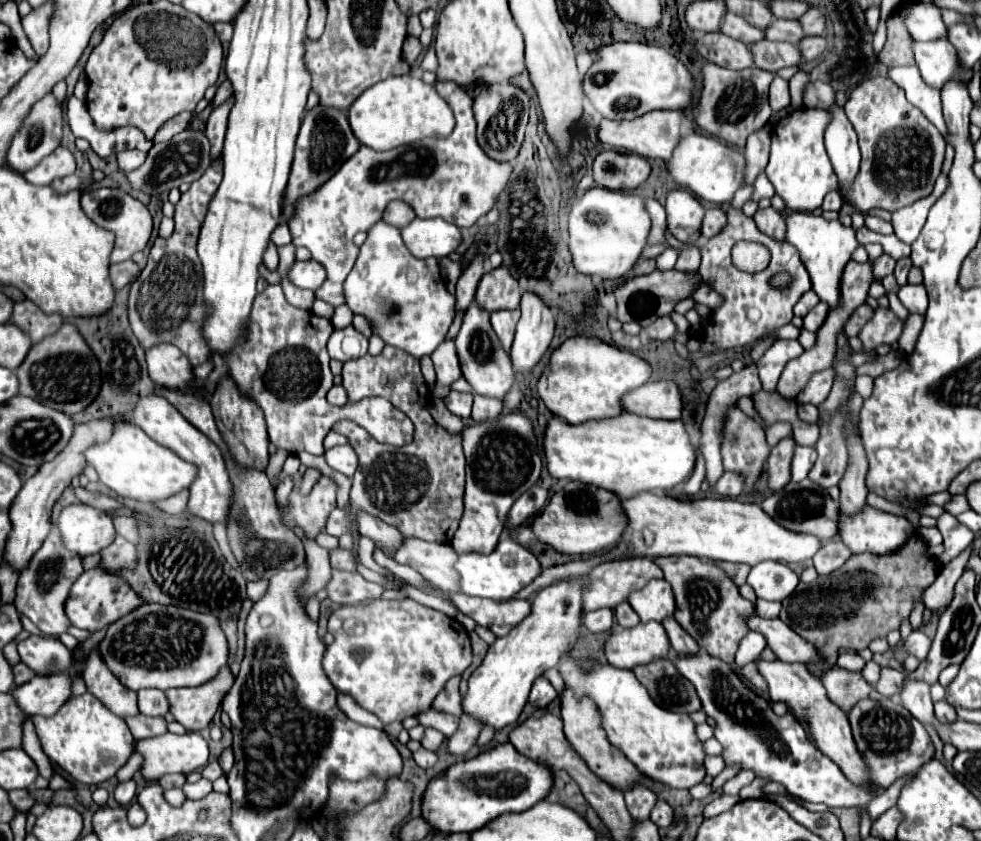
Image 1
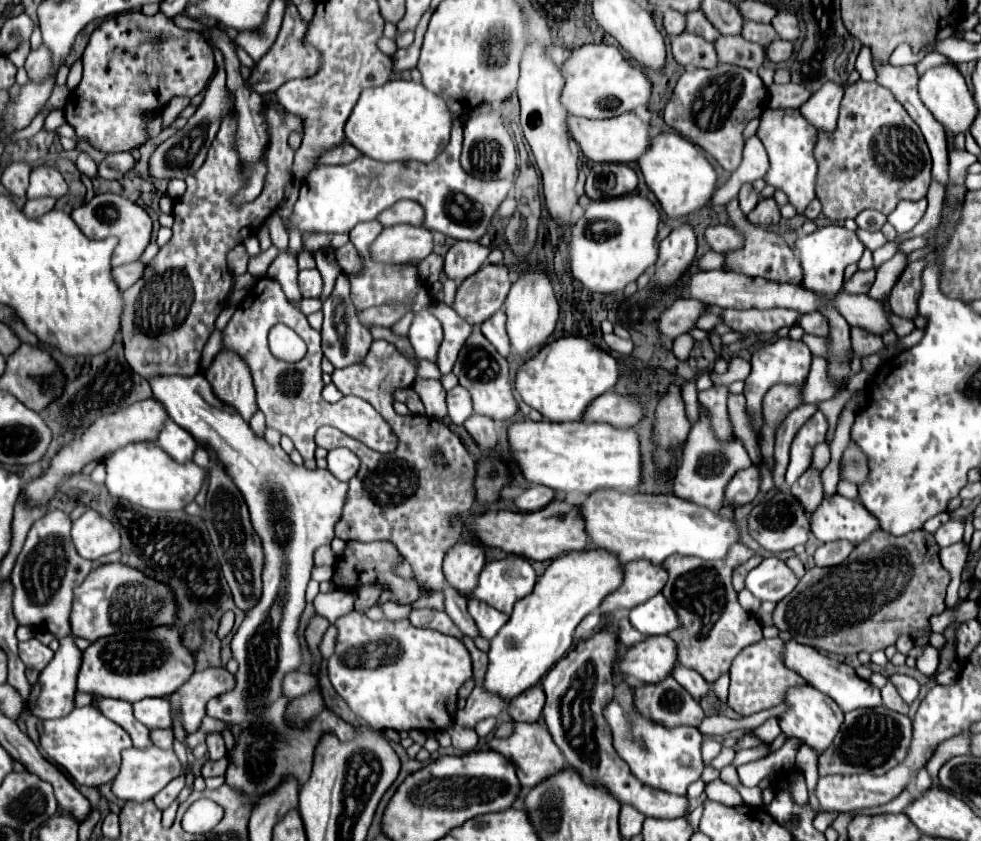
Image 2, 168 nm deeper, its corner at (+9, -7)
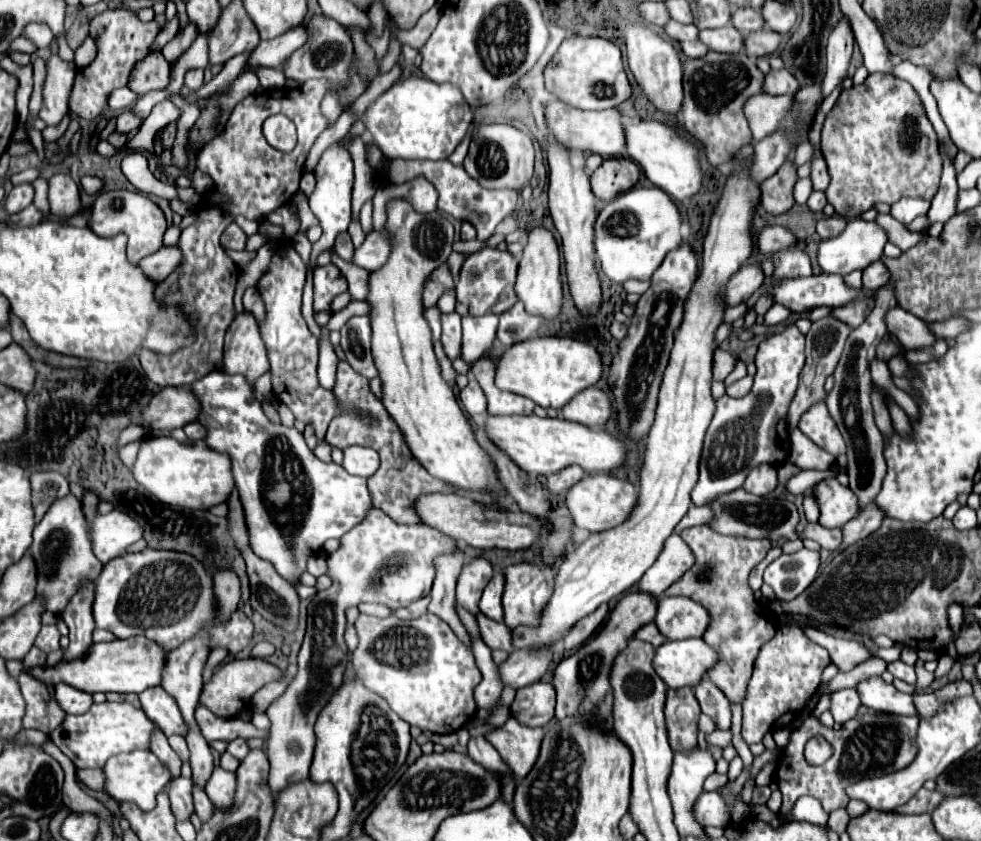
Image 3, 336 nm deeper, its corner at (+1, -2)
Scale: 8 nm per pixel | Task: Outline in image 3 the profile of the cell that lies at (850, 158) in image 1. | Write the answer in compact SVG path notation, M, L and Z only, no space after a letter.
M842 17L828 39L828 71L822 81L824 97L830 95L834 87L840 85L842 79L846 77L852 57L852 45L854 45L854 35L850 29L850 21L848 17Z

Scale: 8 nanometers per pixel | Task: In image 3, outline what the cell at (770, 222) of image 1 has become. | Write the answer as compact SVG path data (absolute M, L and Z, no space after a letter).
M784 161L784 165L762 183L762 207L770 215L786 213L794 201L794 185L798 181L796 165L792 161Z

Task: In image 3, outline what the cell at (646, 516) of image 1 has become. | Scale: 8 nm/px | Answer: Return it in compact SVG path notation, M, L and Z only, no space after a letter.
M600 473L600 475L588 475L582 481L578 481L570 491L566 493L566 507L574 519L574 525L580 529L588 529L590 533L598 533L610 527L616 527L630 515L634 503L636 503L636 487L628 481L622 481L618 477Z

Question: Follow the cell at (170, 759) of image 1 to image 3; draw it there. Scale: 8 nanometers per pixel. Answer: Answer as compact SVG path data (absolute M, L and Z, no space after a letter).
M130 751L130 753L114 755L106 761L102 771L104 771L104 793L116 799L118 803L132 801L142 811L150 811L156 805L156 795L166 787L170 779L166 765L154 753L148 751Z

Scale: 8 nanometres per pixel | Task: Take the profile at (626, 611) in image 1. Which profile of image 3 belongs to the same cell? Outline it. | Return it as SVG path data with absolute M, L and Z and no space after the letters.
M648 623L648 625L644 625L644 627L640 627L638 631L636 631L636 635L634 635L636 639L642 639L642 641L648 641L648 643L652 643L652 647L654 649L658 649L660 645L664 645L668 639L658 631L658 627L654 625L654 623Z

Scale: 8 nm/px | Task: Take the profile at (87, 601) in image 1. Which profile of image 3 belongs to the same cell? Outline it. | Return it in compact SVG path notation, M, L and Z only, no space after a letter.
M144 549L140 553L126 553L108 561L96 579L96 599L94 599L94 621L96 627L112 631L118 639L146 637L164 651L174 651L184 641L206 629L210 635L210 649L224 647L228 653L238 655L244 651L252 639L252 621L236 609L234 615L224 623L214 623L218 615L214 581L204 567L204 563L192 555L180 551L156 551Z

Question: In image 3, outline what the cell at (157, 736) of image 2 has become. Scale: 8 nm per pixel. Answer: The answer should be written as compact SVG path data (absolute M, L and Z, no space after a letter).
M172 735L172 737L168 737L168 743L170 743L170 747L172 747L172 749L178 753L178 757L180 757L182 761L188 761L190 753L188 753L188 747L186 747L186 739L184 739L184 737Z

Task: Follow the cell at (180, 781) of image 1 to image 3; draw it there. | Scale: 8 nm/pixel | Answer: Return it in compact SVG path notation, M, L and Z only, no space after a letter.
M178 777L168 789L172 811L178 821L190 821L190 815L194 813L194 801L192 801L192 779Z

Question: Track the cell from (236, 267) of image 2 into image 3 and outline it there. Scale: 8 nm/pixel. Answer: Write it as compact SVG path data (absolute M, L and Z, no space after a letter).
M230 223L230 225L226 227L226 231L222 233L220 243L222 243L222 247L230 247L230 249L236 249L236 251L244 251L246 233L244 233L236 223Z

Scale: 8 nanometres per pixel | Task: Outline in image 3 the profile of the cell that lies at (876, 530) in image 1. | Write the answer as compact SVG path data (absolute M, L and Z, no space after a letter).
M836 477L824 479L812 489L814 499L822 511L822 527L834 529L848 523L854 515L858 515L858 497L844 485L836 481Z

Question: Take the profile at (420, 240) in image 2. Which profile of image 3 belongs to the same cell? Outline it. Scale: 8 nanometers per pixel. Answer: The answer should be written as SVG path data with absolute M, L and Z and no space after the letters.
M372 231L366 235L364 243L354 251L352 263L358 267L364 267L366 271L376 271L382 267L382 261L386 261L390 253L390 243L386 243L386 237L378 231Z

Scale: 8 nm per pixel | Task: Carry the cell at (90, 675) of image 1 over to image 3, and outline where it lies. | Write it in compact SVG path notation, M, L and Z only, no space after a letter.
M156 731L156 733L154 733L154 739L152 739L152 753L168 767L168 771L170 771L170 775L172 775L170 781L178 779L182 761L180 761L178 755L172 751L172 747L168 745L168 739L166 739L166 735L164 735L162 731Z

